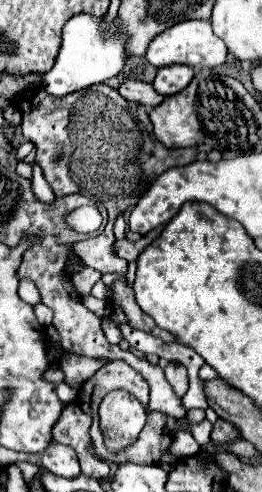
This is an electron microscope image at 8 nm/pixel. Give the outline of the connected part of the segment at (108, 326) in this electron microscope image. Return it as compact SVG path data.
M103 319L101 325L108 342L110 344L119 344L123 337L114 322L108 319Z

